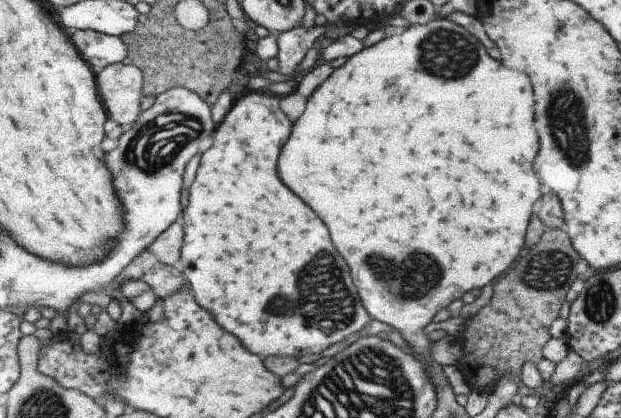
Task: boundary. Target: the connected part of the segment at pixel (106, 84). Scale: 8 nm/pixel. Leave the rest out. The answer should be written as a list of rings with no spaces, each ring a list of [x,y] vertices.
[[[125,63],[112,64],[98,74],[98,81],[100,97],[104,107],[107,107],[108,117],[113,121],[113,125],[134,125],[141,115],[141,97],[145,94],[141,69]]]

